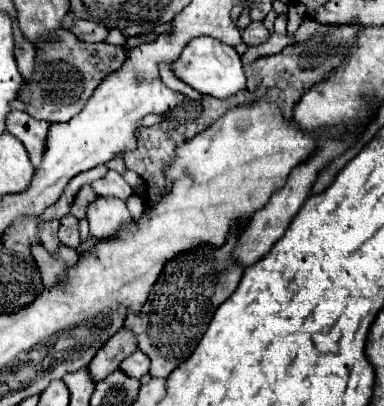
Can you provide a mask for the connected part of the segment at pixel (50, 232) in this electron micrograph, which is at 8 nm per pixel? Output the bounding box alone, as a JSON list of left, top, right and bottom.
[40,220,62,254]

